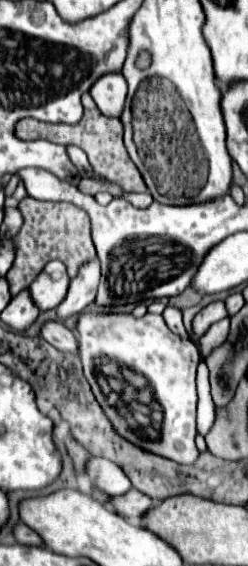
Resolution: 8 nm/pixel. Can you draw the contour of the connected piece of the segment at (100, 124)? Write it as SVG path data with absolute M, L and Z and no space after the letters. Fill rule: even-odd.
M90 93L82 95L82 105L84 105L84 117L76 125L48 125L48 123L36 121L36 119L20 119L16 123L16 137L18 139L46 139L46 141L60 143L60 145L76 145L88 155L90 167L96 175L100 175L104 179L112 179L114 183L118 183L128 193L146 193L148 189L144 185L144 179L138 173L136 165L130 161L126 147L122 143L120 119L104 117L100 113L100 109L96 107L94 99L90 97Z

